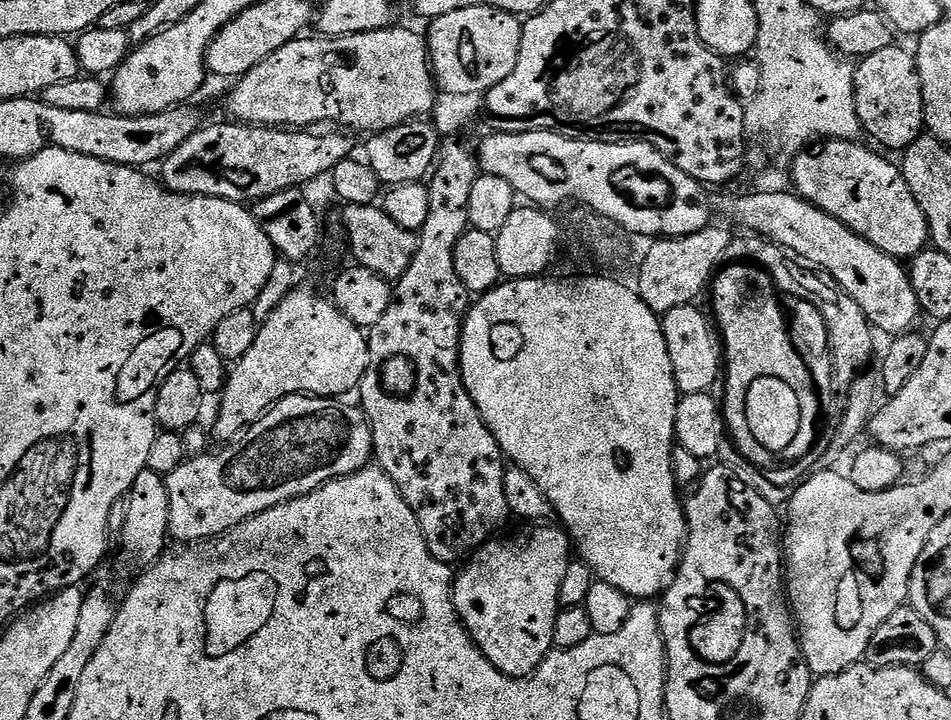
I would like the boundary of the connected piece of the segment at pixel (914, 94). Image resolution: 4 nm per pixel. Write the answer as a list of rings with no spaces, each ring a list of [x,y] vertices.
[[[899,46],[878,50],[878,54],[863,57],[855,65],[856,109],[861,129],[881,144],[879,147],[907,150],[925,131],[924,95],[916,58]]]

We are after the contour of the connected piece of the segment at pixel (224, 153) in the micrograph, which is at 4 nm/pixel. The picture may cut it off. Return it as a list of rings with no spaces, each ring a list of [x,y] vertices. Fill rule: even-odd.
[[[209,123],[198,134],[182,142],[182,146],[174,150],[174,154],[163,160],[164,187],[187,196],[209,196],[252,206],[257,200],[265,200],[267,196],[291,188],[303,189],[304,184],[311,180],[316,180],[319,176],[327,177],[334,170],[334,166],[338,166],[338,162],[353,155],[353,137],[336,130],[329,131],[332,132],[329,136],[319,136],[316,133],[319,131],[316,130],[227,123]]]

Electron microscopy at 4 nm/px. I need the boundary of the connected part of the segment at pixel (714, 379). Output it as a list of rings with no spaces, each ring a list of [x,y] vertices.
[[[683,304],[663,313],[662,316],[666,350],[670,354],[674,382],[679,392],[685,396],[712,392],[722,376],[722,341],[709,313],[707,311],[704,313],[702,309],[696,307],[700,306]]]

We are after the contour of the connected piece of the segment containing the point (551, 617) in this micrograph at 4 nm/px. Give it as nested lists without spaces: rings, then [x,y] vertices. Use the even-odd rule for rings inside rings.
[[[560,526],[529,527],[509,540],[493,538],[483,548],[476,549],[459,569],[452,586],[452,601],[464,629],[486,654],[486,658],[502,674],[523,680],[537,672],[540,664],[553,651],[554,622],[559,614],[562,578],[574,559],[574,544],[567,531]]]

